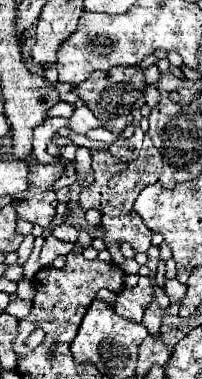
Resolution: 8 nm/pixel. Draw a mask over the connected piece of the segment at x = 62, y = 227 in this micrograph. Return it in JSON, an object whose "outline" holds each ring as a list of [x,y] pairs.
{"outline":[[[58,224],[58,226],[54,226],[52,236],[56,236],[58,240],[64,240],[64,242],[76,242],[78,240],[78,230],[68,226],[68,224]]]}

